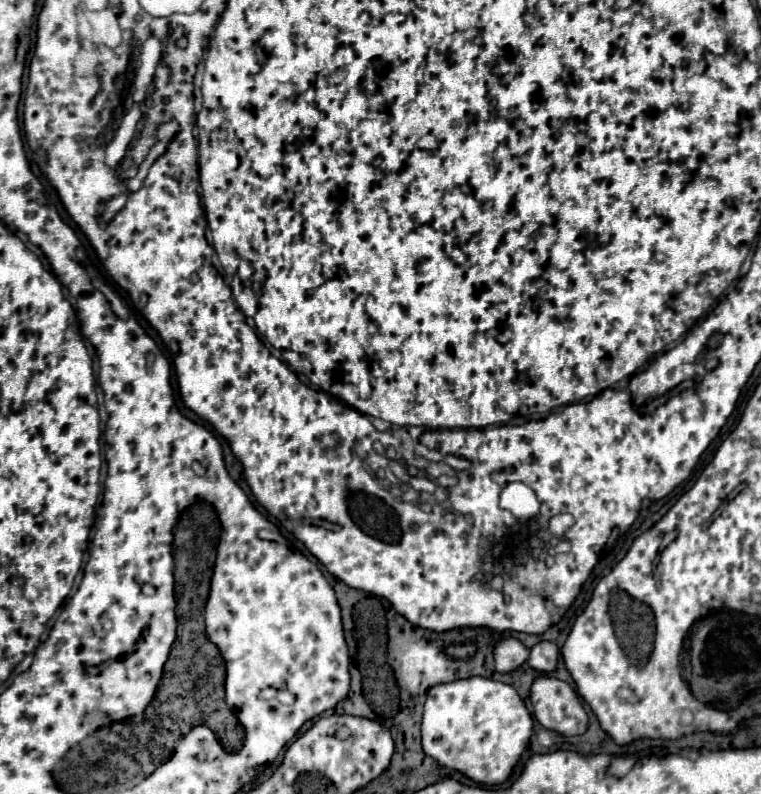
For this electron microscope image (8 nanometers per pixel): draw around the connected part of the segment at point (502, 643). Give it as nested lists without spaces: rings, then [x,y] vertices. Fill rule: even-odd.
[[[503,638],[495,644],[493,656],[499,672],[511,672],[529,658],[529,650],[517,638]]]

